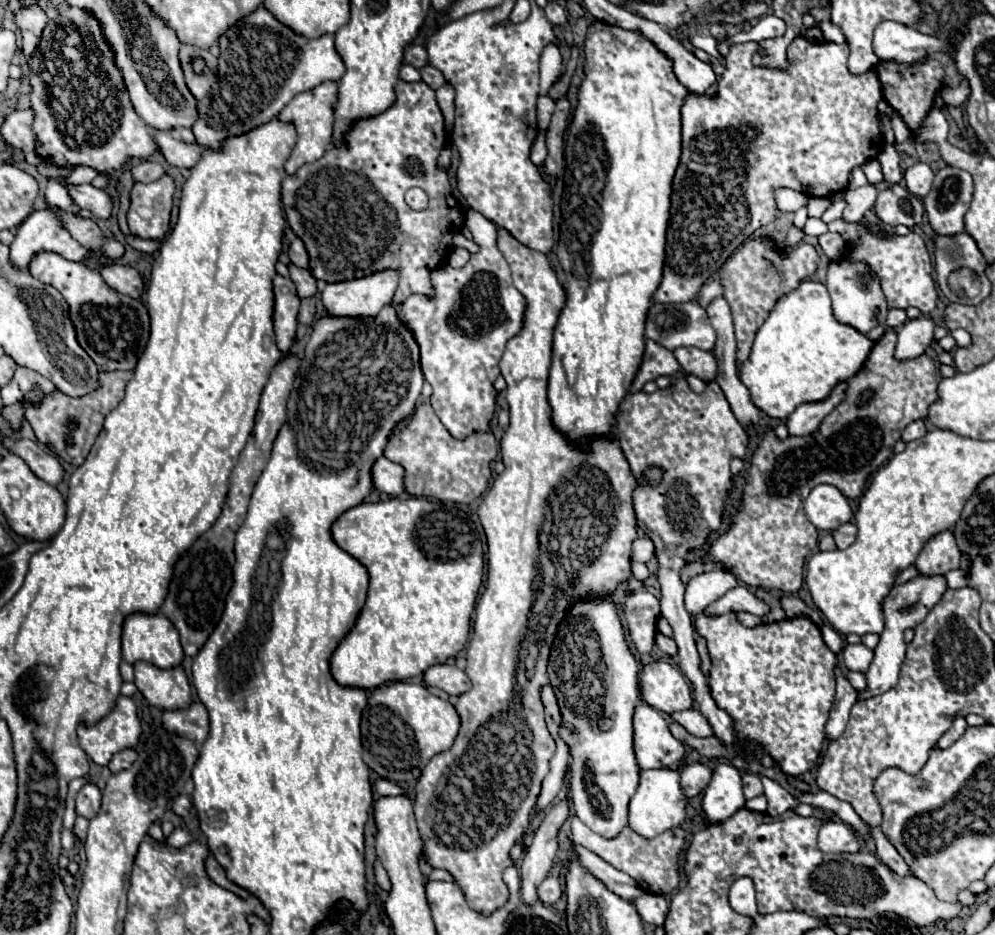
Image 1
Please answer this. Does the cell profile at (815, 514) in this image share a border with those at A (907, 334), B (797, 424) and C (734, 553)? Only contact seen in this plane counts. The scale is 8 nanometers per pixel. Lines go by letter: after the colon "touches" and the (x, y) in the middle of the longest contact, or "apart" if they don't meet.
A: apart
B: apart
C: touches (808, 495)

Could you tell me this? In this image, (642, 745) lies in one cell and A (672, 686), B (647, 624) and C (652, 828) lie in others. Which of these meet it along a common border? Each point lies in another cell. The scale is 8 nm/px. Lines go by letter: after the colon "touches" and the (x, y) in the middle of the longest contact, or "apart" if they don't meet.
A: touches (653, 707)
B: apart
C: touches (658, 767)

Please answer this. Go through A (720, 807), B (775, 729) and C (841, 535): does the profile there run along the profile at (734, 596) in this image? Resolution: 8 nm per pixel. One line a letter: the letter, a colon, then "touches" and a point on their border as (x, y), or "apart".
A: apart
B: touches (718, 615)
C: apart

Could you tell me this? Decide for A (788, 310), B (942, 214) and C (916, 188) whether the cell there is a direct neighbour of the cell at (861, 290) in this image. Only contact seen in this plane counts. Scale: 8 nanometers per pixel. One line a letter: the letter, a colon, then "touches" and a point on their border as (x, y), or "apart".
A: touches (836, 317)
B: apart
C: apart

